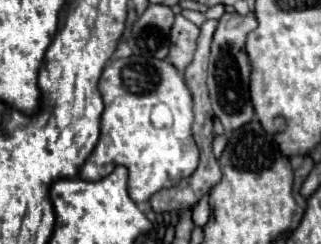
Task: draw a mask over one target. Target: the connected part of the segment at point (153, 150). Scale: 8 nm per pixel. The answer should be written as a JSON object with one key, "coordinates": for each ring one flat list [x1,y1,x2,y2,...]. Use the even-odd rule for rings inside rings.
{"coordinates":[[139,56,111,60,101,74,99,92,105,104,101,114,101,136,81,168,79,176,83,180,105,178,117,164,127,166,129,194,135,204,141,204,155,192,175,186,195,172,199,150,191,134,193,96,171,62],[157,104,167,104,171,108,173,124,169,128,155,128,151,124,151,110]]}

